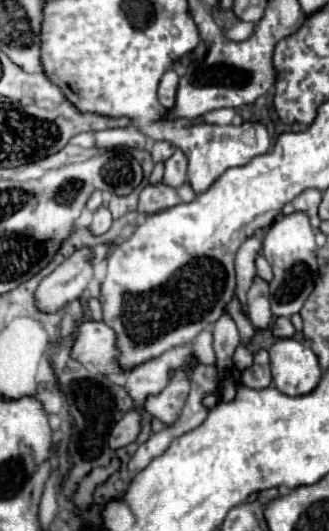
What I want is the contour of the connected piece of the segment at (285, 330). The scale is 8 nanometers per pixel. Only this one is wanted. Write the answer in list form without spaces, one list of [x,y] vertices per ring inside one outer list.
[[[276,318],[272,322],[272,334],[276,338],[292,338],[294,336],[294,326],[288,318]]]

